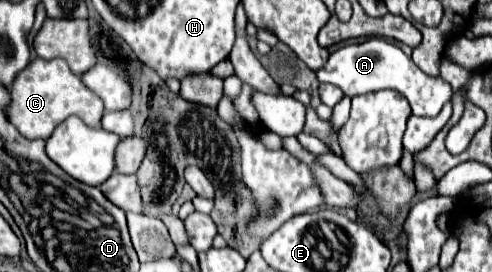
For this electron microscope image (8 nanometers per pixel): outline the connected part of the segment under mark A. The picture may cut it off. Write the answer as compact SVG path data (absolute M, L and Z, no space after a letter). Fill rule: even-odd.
M378 37L366 39L364 43L344 45L338 51L330 53L324 67L316 71L316 79L320 83L330 83L330 85L340 87L342 93L348 97L372 93L382 87L396 89L408 99L408 103L412 107L412 115L420 115L420 117L436 117L440 113L442 105L446 103L446 99L452 97L452 89L446 81L442 81L440 77L430 77L430 75L422 73L414 65L414 61L402 53L402 49L398 45L378 39Z

